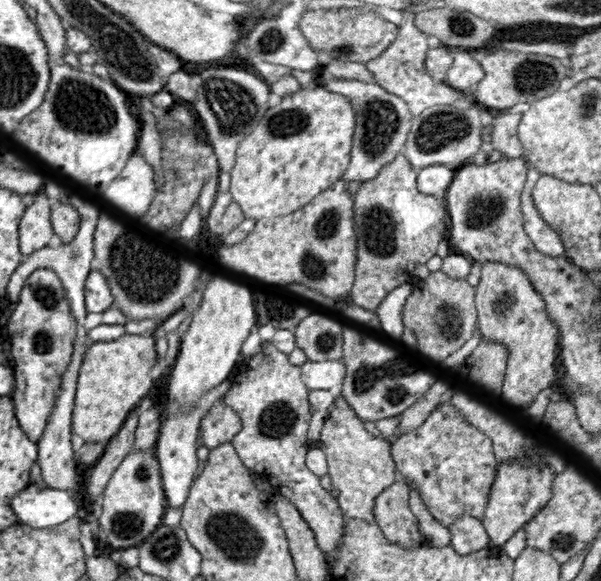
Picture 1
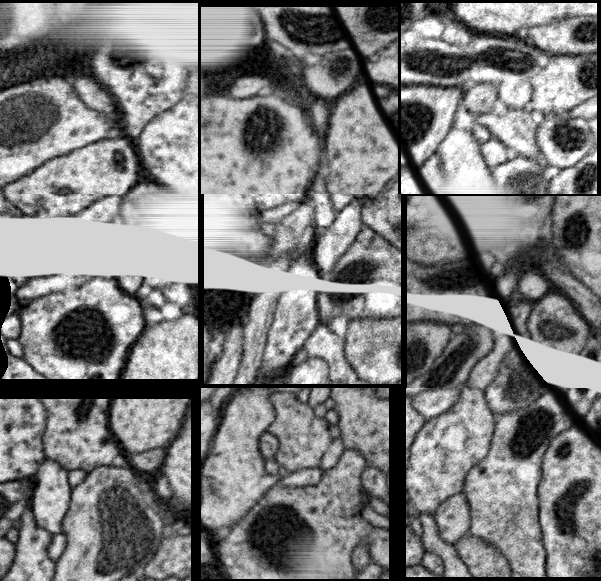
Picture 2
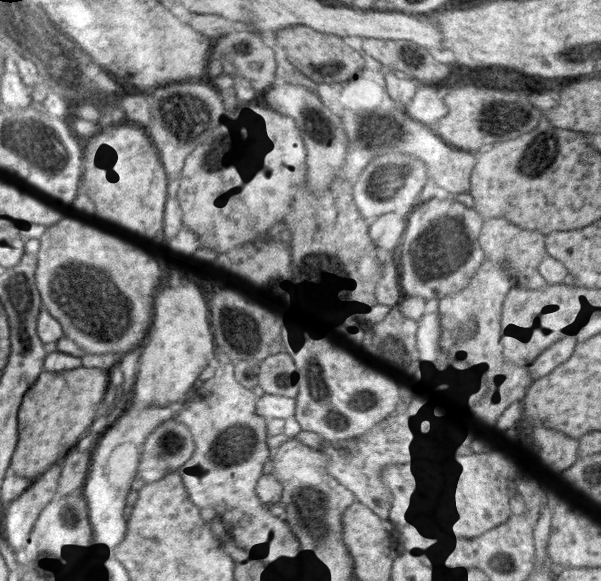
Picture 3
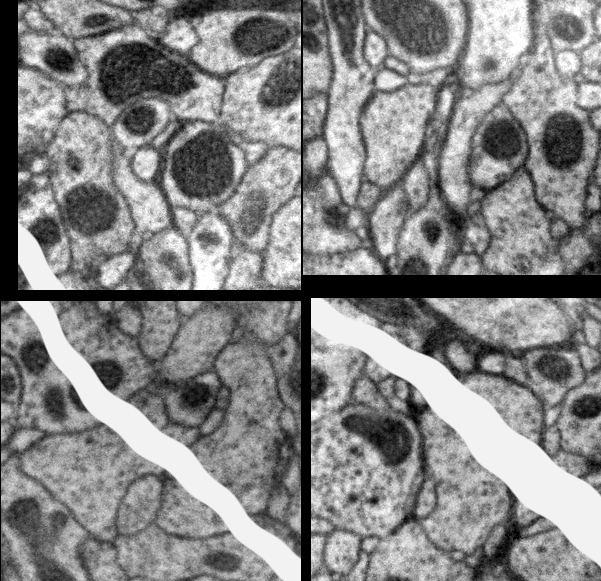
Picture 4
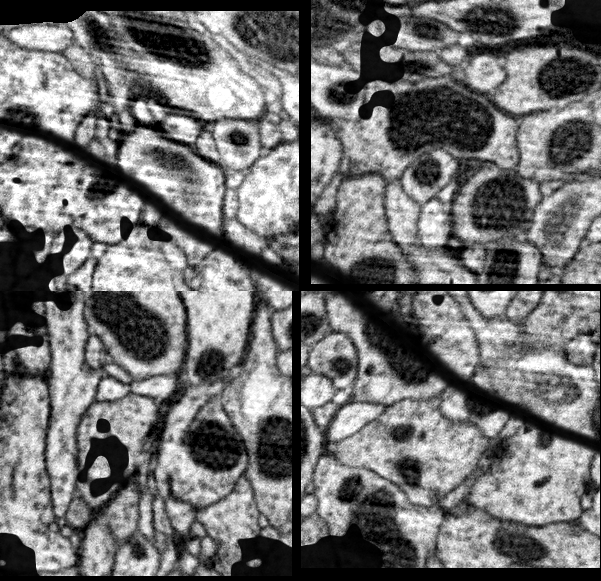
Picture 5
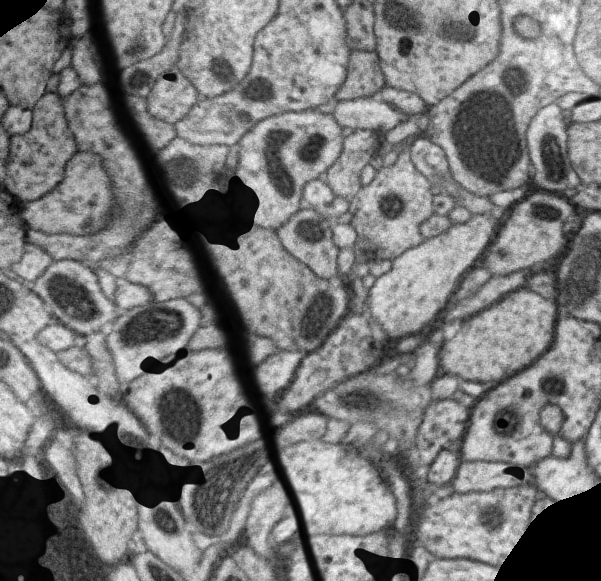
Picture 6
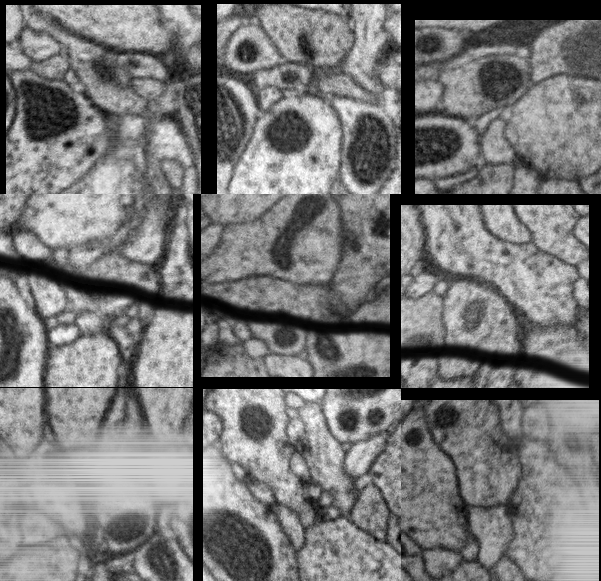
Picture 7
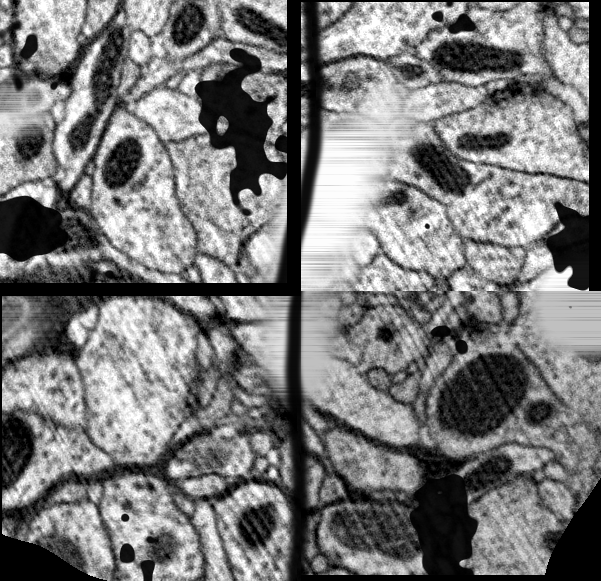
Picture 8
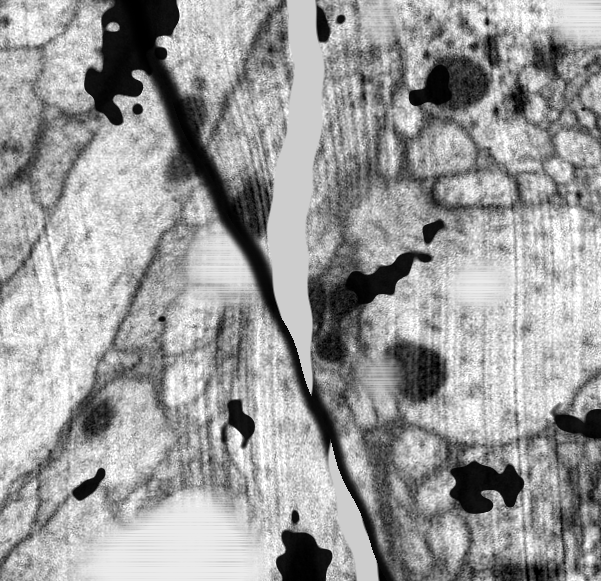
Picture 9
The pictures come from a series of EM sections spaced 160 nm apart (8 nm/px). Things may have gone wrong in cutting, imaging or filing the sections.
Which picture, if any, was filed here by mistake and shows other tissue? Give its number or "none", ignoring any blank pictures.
9

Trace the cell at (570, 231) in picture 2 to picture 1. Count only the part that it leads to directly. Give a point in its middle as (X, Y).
(546, 241)

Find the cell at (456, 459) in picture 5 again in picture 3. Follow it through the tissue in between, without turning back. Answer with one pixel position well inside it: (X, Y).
(391, 442)

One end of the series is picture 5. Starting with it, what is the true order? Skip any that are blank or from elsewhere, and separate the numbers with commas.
5, 4, 3, 1, 7, 6, 8, 2

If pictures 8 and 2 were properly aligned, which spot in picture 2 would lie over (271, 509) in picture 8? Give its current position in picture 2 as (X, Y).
(113, 333)

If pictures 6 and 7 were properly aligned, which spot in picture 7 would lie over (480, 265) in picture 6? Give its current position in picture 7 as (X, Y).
(146, 423)

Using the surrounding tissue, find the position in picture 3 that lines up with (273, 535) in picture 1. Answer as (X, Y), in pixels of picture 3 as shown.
(221, 557)

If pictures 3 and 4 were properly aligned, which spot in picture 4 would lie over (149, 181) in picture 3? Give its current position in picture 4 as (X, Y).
(528, 423)

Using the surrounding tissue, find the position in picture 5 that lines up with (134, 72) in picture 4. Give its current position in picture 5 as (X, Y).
(432, 116)

